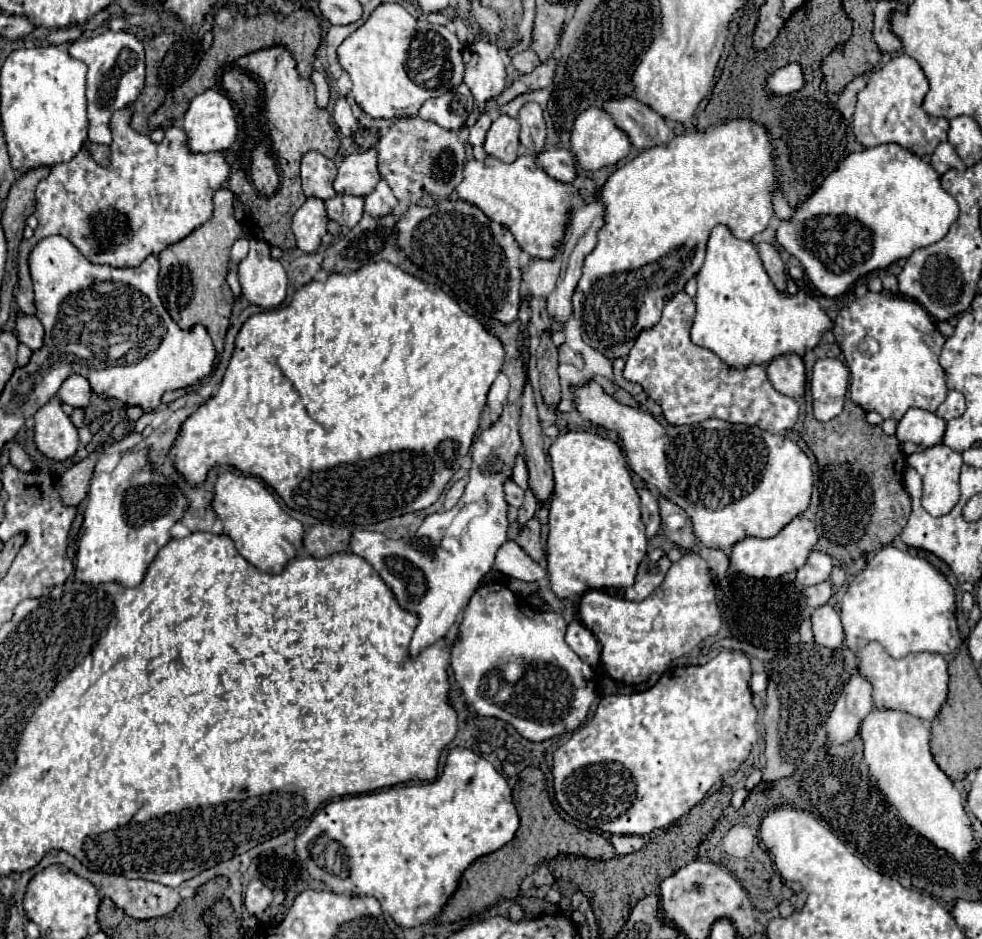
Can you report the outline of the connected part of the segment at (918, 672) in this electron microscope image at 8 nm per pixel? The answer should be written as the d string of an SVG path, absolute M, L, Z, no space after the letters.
M872 641L858 653L858 671L862 673L862 677L866 677L866 681L872 683L872 689L874 689L872 701L876 709L896 709L896 711L910 713L922 721L932 721L948 697L948 679L950 679L948 663L938 653L912 653L902 659L892 659L880 643Z

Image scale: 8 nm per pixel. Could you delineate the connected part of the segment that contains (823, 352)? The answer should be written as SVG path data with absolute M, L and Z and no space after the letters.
M828 331L828 333L822 337L820 345L804 355L804 363L806 363L808 375L810 375L810 369L814 367L814 361L818 361L818 359L822 359L822 357L836 357L836 359L838 359L840 355L842 355L842 351L840 351L840 347L838 347L834 335Z

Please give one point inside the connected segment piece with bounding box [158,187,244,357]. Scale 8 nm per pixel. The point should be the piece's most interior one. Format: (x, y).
(192, 283)

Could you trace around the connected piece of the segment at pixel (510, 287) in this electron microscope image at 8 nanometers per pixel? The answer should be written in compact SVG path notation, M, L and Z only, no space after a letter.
M456 199L434 207L412 205L398 219L398 245L406 257L426 273L444 281L476 313L510 325L520 309L520 247L500 223L490 221L476 205Z

